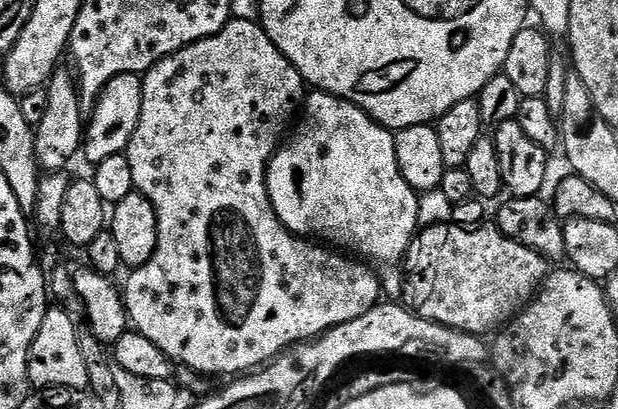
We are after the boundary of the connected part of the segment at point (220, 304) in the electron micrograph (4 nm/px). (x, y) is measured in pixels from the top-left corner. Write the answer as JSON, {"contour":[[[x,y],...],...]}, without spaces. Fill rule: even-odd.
{"contour":[[[233,18],[214,36],[197,40],[195,44],[189,44],[187,48],[182,48],[176,54],[165,56],[159,64],[153,64],[149,72],[142,76],[140,122],[124,154],[128,158],[128,166],[132,166],[132,182],[136,191],[144,198],[148,198],[148,202],[152,202],[156,210],[158,241],[150,261],[144,266],[133,269],[126,280],[126,288],[124,284],[126,315],[133,331],[144,334],[148,342],[156,342],[156,346],[160,346],[160,350],[164,350],[166,357],[175,365],[183,364],[181,366],[183,369],[197,372],[203,378],[209,378],[209,376],[234,378],[239,374],[253,373],[271,363],[283,352],[323,335],[337,324],[352,322],[352,318],[360,318],[368,314],[368,310],[375,308],[383,295],[379,273],[369,263],[351,258],[341,251],[331,250],[313,239],[295,236],[285,228],[274,213],[274,207],[266,189],[266,165],[283,143],[290,119],[294,115],[295,119],[303,107],[302,88],[304,89],[302,75],[288,62],[288,58],[276,47],[272,38],[268,38],[261,23]]]}

